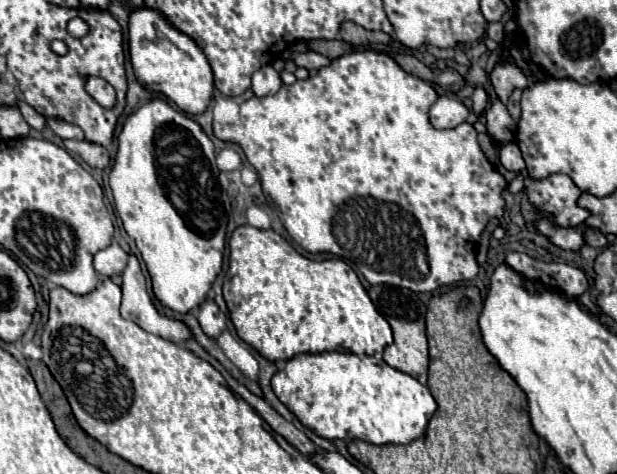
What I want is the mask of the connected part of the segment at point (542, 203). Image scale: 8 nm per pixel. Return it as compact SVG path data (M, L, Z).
M552 175L540 181L526 177L524 187L530 203L538 211L552 215L560 227L576 227L588 217L588 211L576 205L580 189L566 175Z

